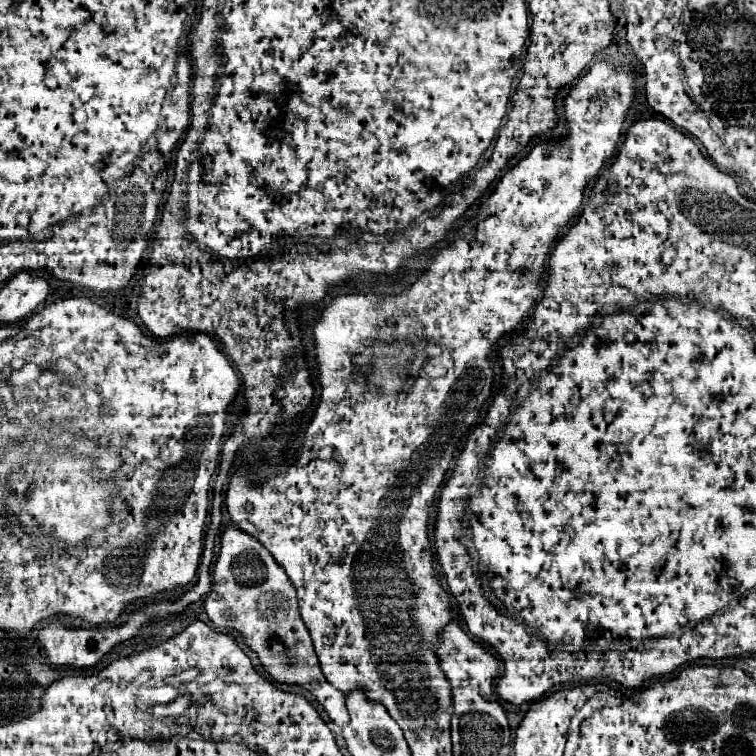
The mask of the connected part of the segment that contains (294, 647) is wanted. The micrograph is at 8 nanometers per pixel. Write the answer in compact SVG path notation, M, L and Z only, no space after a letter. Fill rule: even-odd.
M229 527L221 535L221 553L213 567L213 587L207 593L203 605L209 621L215 627L237 631L243 637L245 645L257 653L261 667L273 677L273 681L303 687L305 691L313 693L323 709L327 709L333 723L337 723L339 727L349 723L345 695L333 689L333 685L325 681L319 669L311 637L299 617L295 587L287 579L283 567L255 537L235 527ZM275 635L283 639L285 653L271 651L269 639Z

